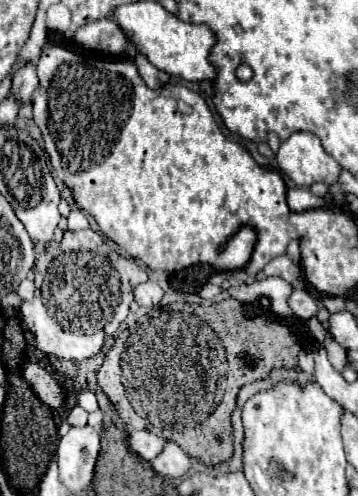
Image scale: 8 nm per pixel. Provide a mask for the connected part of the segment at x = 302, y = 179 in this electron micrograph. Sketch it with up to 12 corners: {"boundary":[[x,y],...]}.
{"boundary":[[294,132],[276,160],[296,186],[332,186],[342,170],[312,132]]}

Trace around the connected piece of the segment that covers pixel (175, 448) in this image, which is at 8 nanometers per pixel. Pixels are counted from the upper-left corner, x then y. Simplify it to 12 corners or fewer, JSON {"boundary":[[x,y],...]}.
{"boundary":[[174,442],[154,458],[152,468],[166,478],[188,474],[192,460]]}

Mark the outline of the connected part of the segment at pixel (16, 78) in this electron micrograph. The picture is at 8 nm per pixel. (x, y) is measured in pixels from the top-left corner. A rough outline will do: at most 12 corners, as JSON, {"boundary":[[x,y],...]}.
{"boundary":[[26,62],[12,74],[10,94],[30,100],[38,88],[36,64]]}

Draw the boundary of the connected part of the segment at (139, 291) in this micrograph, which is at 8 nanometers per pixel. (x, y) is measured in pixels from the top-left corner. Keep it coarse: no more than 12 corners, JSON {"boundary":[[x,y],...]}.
{"boundary":[[152,280],[134,290],[140,306],[156,306],[164,296]]}

